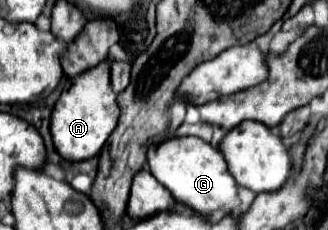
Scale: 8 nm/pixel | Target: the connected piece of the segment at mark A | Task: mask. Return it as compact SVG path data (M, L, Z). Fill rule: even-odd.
M101 61L97 67L73 77L71 87L61 93L51 113L53 143L63 159L85 161L101 151L103 143L107 141L119 119L117 101L115 101L117 95L113 91L117 93L125 91L125 87L129 85L129 77L131 77L131 65L125 61L113 61L113 63ZM111 67L119 67L119 69L111 69ZM111 75L121 75L121 79L113 79L113 89L111 89Z

